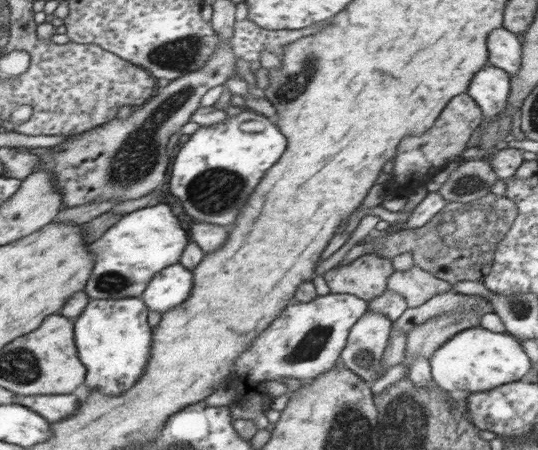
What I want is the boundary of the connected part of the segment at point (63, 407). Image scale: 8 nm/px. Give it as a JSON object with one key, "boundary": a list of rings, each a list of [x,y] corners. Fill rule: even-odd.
{"boundary":[[[18,395],[18,401],[51,422],[72,417],[80,407],[76,395]]]}

